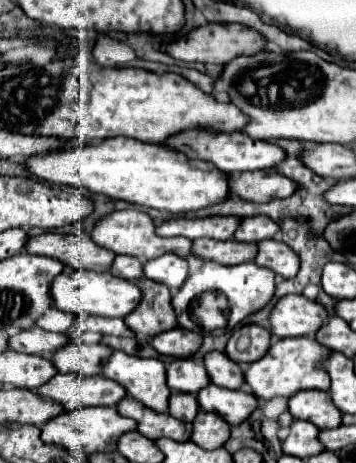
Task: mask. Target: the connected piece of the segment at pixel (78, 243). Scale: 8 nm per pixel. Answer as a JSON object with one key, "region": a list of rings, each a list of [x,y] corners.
{"region":[[[43,233],[31,237],[25,247],[27,253],[47,255],[63,261],[71,269],[87,269],[87,271],[109,271],[115,259],[113,251],[99,247],[87,233]]]}

